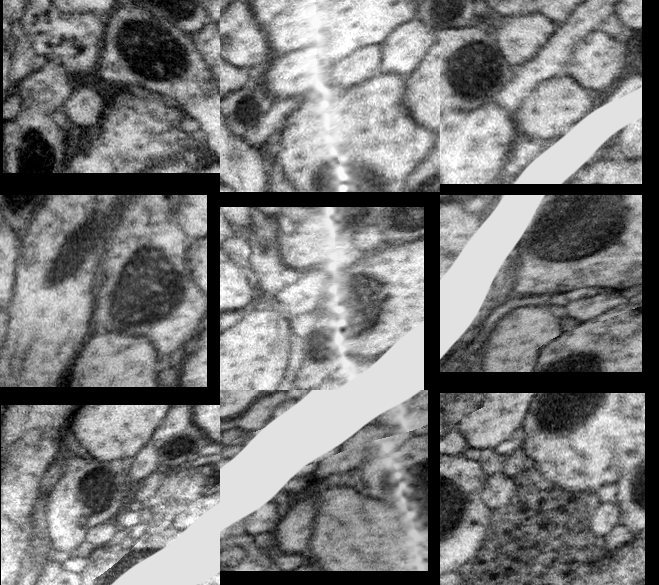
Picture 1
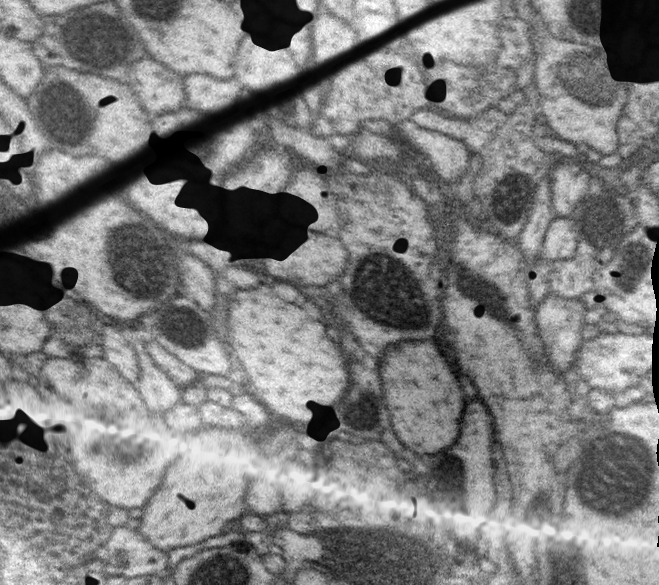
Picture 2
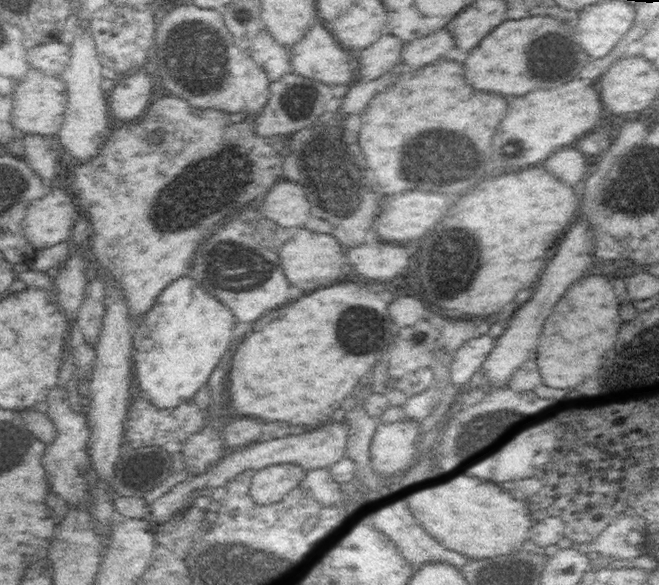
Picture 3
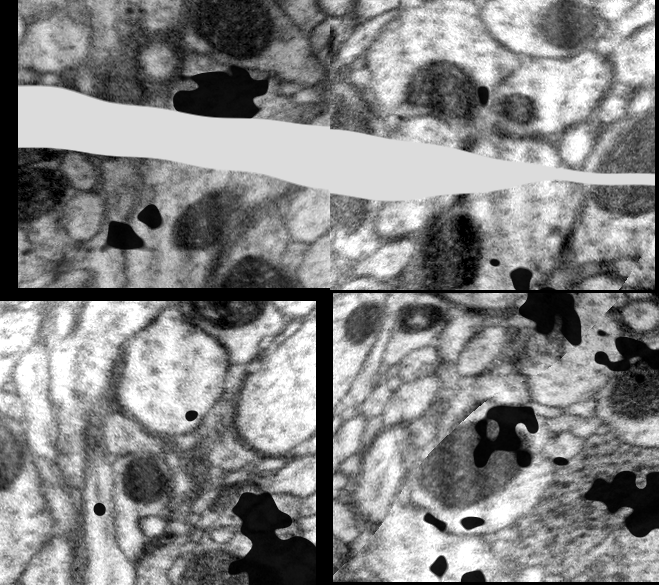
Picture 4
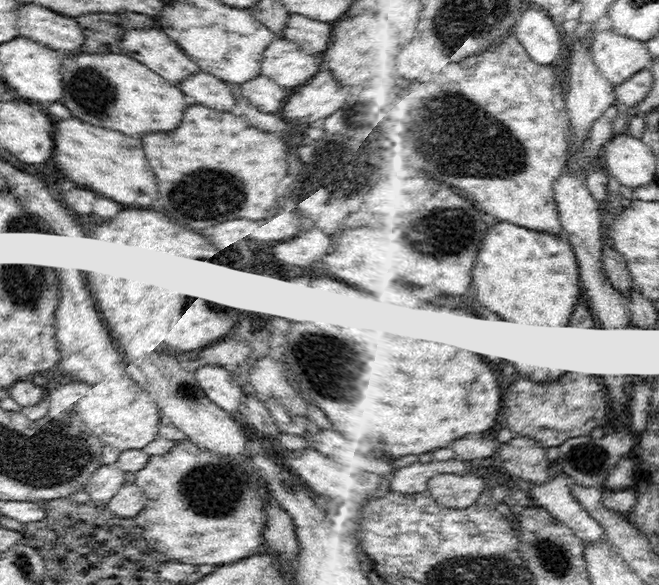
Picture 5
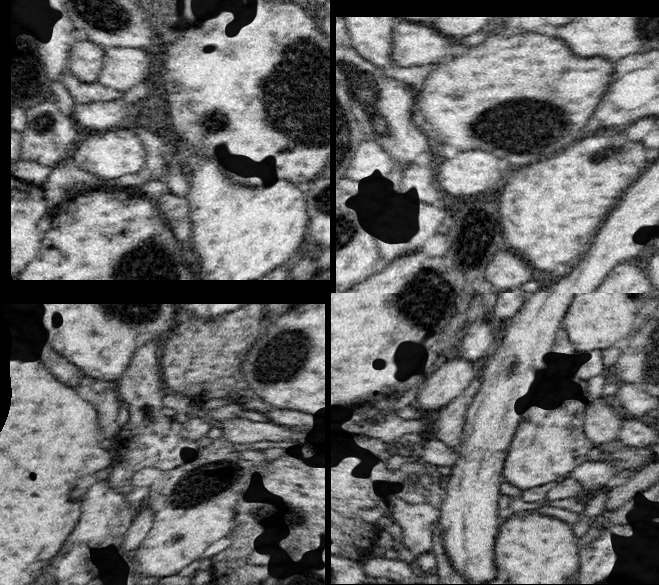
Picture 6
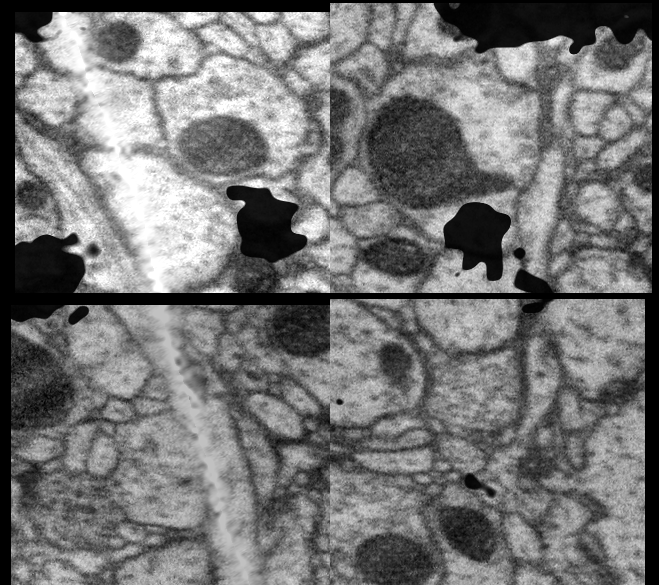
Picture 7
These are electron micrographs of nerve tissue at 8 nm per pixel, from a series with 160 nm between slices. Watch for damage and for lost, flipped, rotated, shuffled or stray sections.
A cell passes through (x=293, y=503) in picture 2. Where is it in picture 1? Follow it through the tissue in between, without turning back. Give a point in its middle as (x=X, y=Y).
(x=264, y=516)

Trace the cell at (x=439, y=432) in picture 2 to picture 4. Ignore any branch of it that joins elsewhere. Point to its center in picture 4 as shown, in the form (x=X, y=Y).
(x=173, y=369)

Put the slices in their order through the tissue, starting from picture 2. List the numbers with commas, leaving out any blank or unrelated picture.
2, 1, 4, 3, 5, 7, 6

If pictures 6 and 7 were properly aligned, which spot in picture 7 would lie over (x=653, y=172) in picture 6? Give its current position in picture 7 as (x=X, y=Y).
(x=85, y=200)

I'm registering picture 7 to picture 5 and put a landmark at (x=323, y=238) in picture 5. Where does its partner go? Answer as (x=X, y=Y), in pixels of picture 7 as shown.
(x=320, y=230)

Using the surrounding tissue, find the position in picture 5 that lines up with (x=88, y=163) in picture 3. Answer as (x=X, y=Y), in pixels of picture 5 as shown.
(x=588, y=110)

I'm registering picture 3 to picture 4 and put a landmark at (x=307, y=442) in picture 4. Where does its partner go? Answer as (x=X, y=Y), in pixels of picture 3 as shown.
(x=318, y=412)

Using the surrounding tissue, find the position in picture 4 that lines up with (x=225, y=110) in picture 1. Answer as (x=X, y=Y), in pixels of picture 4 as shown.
(x=321, y=49)

